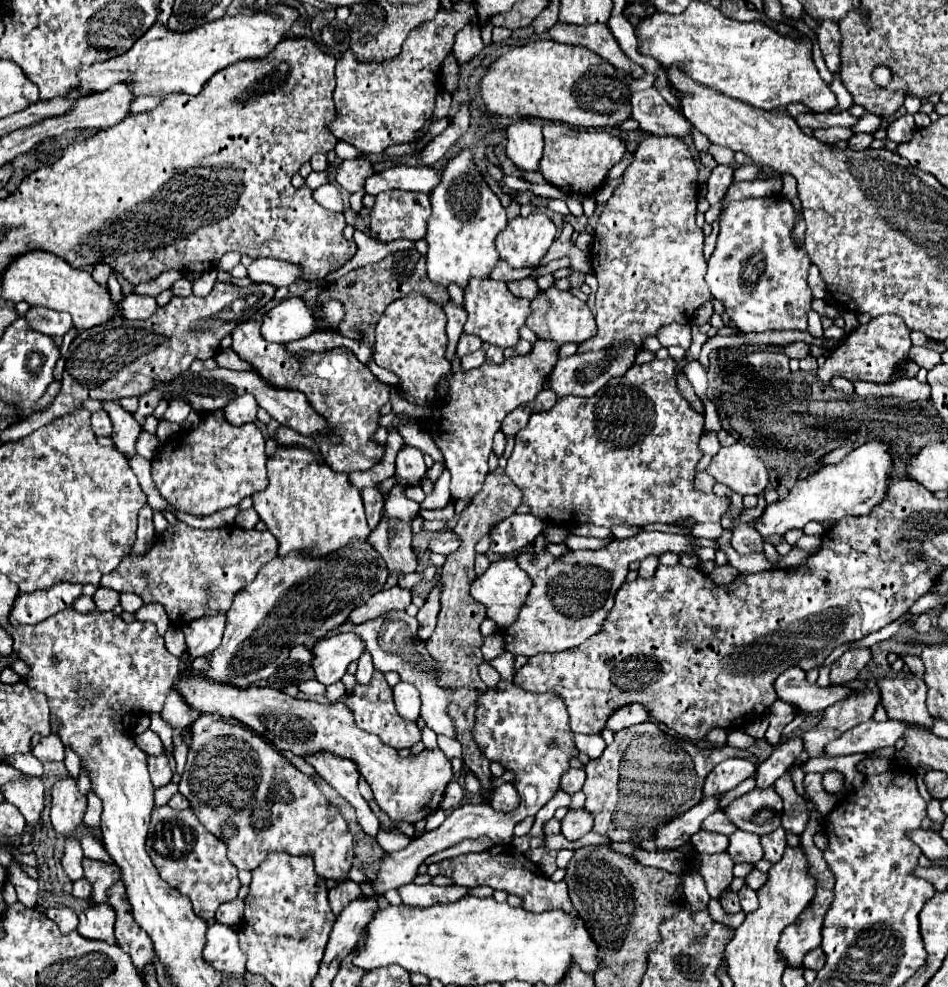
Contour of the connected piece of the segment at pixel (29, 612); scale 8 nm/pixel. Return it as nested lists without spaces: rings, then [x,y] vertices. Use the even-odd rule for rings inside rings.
[[[62,582],[58,586],[52,586],[36,594],[20,594],[14,602],[10,622],[18,626],[26,626],[26,624],[34,626],[58,614],[60,610],[70,608],[80,594],[82,594],[82,586],[68,582]]]

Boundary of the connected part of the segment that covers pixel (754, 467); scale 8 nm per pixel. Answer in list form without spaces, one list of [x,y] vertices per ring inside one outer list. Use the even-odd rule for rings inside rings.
[[[736,442],[734,446],[720,448],[706,468],[716,482],[732,488],[740,496],[760,494],[768,484],[768,470],[764,462],[746,444]]]

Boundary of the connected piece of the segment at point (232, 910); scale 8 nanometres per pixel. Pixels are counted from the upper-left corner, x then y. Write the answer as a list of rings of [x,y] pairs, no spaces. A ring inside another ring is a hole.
[[[238,898],[238,900],[230,900],[226,904],[222,904],[216,912],[216,920],[220,924],[226,924],[226,926],[232,926],[232,924],[238,924],[242,920],[242,910],[244,910],[244,902]]]

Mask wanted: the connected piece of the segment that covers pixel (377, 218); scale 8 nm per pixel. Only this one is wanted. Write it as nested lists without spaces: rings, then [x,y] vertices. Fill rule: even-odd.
[[[390,190],[376,196],[370,228],[380,242],[392,242],[398,238],[422,240],[428,218],[428,194]]]

